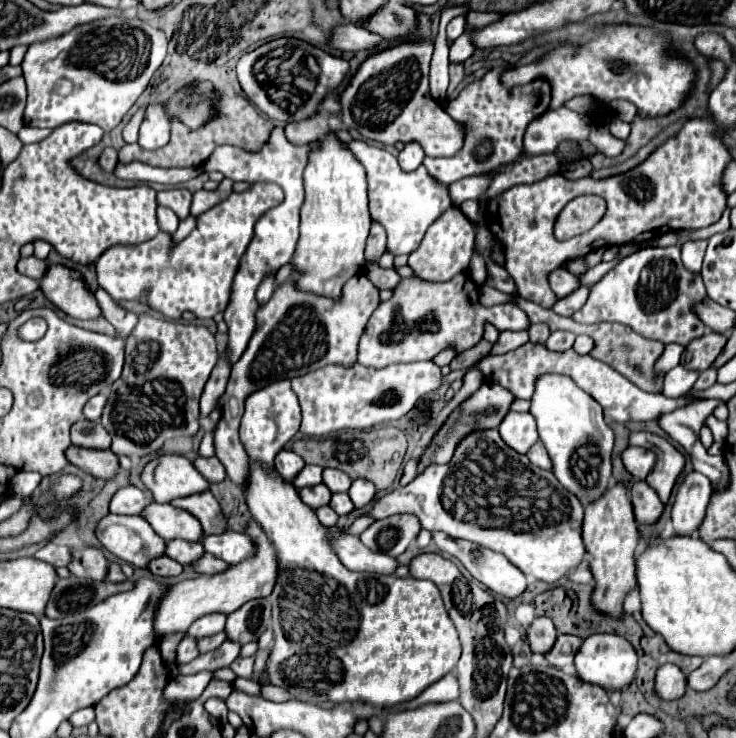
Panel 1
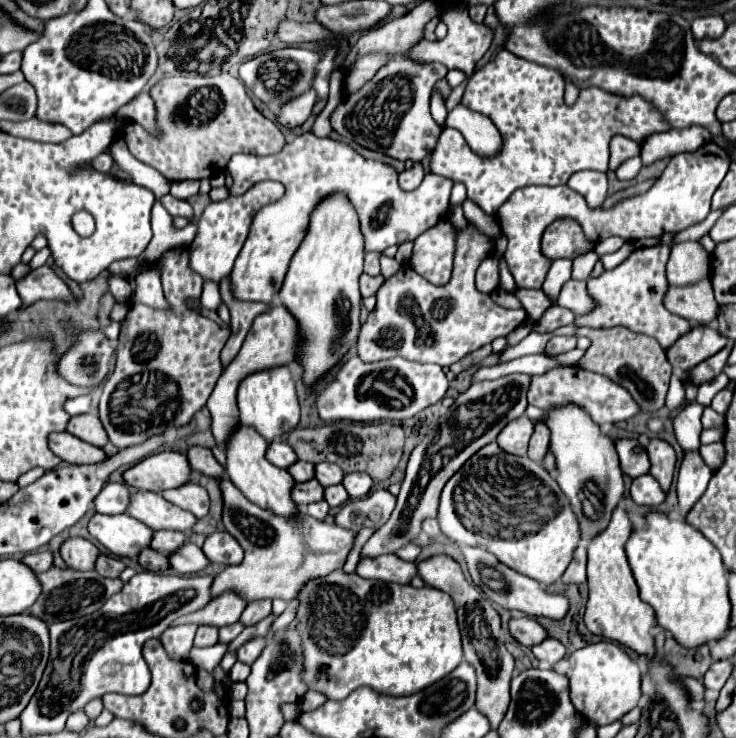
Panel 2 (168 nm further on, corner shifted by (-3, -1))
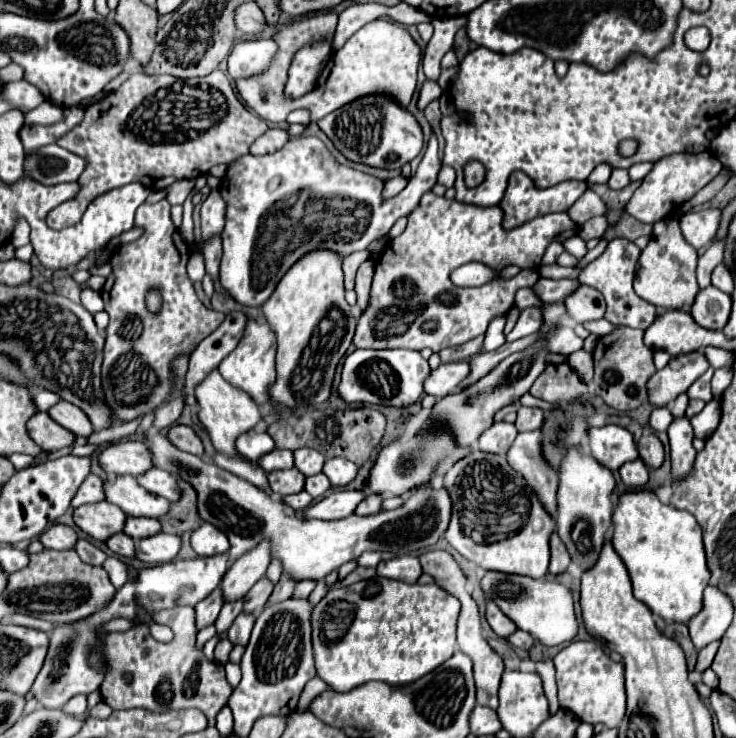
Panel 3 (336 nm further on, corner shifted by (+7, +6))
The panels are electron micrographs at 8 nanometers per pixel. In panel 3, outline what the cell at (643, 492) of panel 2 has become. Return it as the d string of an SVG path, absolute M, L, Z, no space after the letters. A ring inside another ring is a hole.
M640 458L634 462L626 462L618 472L628 488L640 488L648 482L648 468Z

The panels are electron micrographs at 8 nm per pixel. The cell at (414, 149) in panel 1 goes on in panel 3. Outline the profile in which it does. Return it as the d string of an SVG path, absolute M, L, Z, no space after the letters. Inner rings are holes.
M396 176L396 178L392 178L392 180L388 180L386 184L384 184L384 192L382 192L382 196L384 198L392 198L392 196L396 196L396 194L400 194L404 188L406 188L406 178L404 176Z

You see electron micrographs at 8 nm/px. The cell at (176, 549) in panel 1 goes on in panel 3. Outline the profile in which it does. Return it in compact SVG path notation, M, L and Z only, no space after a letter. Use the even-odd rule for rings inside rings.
M126 518L126 526L124 526L124 534L128 534L132 540L140 540L152 534L160 532L160 522L154 518Z

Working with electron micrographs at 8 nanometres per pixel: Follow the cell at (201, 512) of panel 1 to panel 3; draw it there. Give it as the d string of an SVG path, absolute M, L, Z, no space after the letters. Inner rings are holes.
M150 468L146 474L138 476L140 486L144 486L148 492L164 496L170 502L176 502L180 498L180 490L176 486L176 478L172 474L166 474L164 470Z

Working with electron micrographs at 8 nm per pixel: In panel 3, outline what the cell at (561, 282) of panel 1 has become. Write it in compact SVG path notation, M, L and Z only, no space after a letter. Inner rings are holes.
M580 286L564 302L568 308L568 316L574 318L578 324L584 324L590 320L600 320L600 318L604 318L604 312L606 312L606 302L604 302L602 294L590 286Z

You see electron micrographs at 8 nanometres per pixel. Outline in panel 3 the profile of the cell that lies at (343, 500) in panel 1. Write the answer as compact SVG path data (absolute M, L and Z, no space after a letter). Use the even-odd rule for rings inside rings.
M316 474L316 476L308 476L306 478L306 484L304 484L304 490L312 496L312 498L320 498L322 494L326 494L330 488L330 482L324 474Z

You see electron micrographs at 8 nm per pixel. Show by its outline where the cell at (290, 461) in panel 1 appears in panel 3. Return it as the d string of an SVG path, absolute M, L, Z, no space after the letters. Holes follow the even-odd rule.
M250 430L250 432L238 436L238 442L236 442L234 448L238 450L238 454L242 458L248 458L250 462L256 462L260 456L268 454L270 450L274 450L274 442L266 432L258 434L258 432Z

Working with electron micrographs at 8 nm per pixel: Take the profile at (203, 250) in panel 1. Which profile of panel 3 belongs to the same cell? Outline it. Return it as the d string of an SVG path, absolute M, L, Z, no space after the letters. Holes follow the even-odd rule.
M212 190L210 196L202 202L202 240L220 234L224 230L224 214L226 214L226 202L218 194L218 190Z

